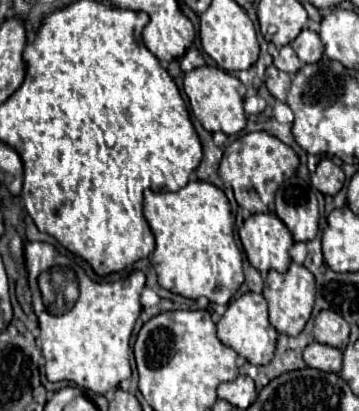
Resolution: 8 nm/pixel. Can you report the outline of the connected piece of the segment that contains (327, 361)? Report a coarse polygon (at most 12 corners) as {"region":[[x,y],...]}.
{"region":[[320,342],[304,350],[310,368],[338,374],[342,352]]}

